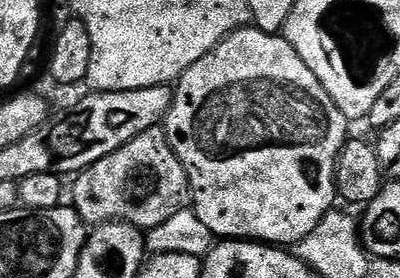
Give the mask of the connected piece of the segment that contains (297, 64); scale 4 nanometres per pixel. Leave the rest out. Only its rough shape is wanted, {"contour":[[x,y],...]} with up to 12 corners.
{"contour":[[248,25],[161,126],[220,240],[298,245],[349,120]]}

